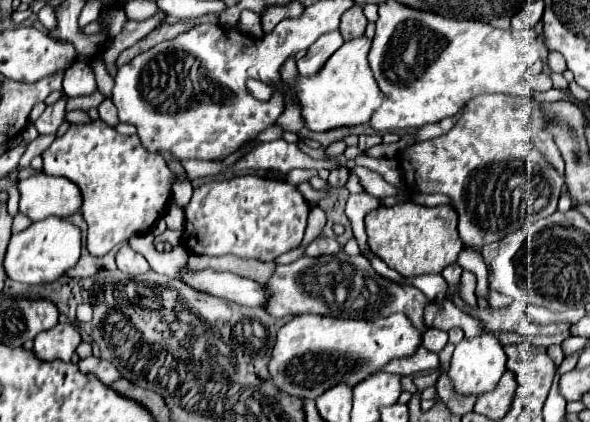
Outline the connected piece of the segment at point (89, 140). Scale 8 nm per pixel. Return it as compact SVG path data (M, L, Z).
M98 119L82 125L72 123L68 131L62 137L56 137L54 143L42 153L42 159L44 159L42 171L46 175L66 177L80 187L82 191L80 215L88 223L88 251L96 257L106 255L116 245L128 241L134 235L148 233L152 225L166 213L166 205L172 199L172 185L176 183L176 173L170 171L170 167L158 153L148 153L142 147L138 135L124 137L116 129L108 127Z

